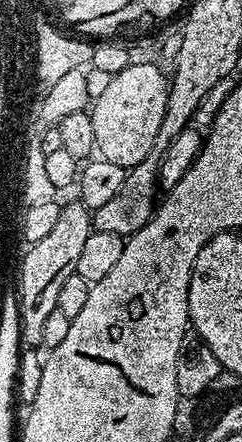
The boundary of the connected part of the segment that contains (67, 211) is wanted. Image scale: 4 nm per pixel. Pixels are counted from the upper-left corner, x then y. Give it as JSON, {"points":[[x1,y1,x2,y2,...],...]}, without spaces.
{"points":[[79,202,65,203,54,227,40,241,27,245,28,253,20,264,20,286,18,285,20,342,24,348,41,347,42,326,50,314,57,312,58,290,62,290,66,278,76,275,76,263,93,231,90,209]]}

